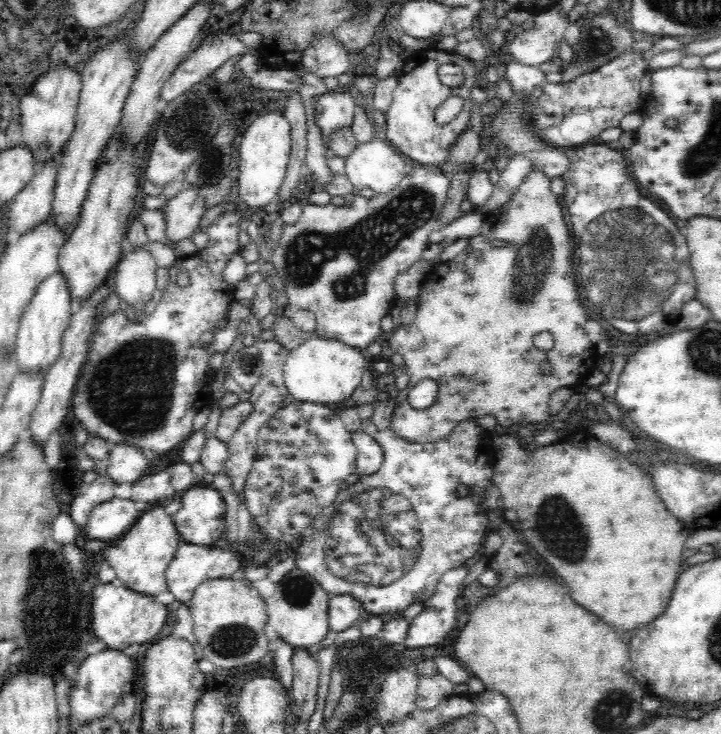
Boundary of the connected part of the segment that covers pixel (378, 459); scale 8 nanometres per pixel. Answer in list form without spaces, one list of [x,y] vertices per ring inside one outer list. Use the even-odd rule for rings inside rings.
[[[362,430],[353,432],[351,437],[357,448],[356,473],[363,477],[378,472],[383,463],[383,450],[378,441]]]

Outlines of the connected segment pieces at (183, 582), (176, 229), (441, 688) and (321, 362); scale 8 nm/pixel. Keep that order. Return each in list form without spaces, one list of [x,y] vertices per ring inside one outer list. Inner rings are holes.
[[[178,540],[178,547],[173,560],[167,566],[165,577],[167,590],[172,592],[176,602],[187,603],[196,587],[202,581],[214,579],[231,579],[232,574],[245,564],[245,559],[238,550],[220,548],[201,548],[184,541]]]
[[[188,187],[179,192],[174,198],[168,199],[162,208],[164,215],[164,224],[166,230],[164,232],[164,240],[168,243],[178,243],[185,238],[191,238],[202,214],[204,214],[204,192],[202,195],[198,193],[198,189]]]
[[[440,673],[435,677],[418,676],[416,708],[424,711],[434,710],[443,698],[454,692],[455,684]]]
[[[312,337],[288,353],[283,366],[284,384],[294,401],[339,408],[358,388],[369,361],[360,349],[337,340]]]

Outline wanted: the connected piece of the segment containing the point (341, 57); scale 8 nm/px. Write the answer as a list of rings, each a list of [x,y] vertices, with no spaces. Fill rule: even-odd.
[[[322,36],[320,40],[312,42],[300,63],[306,73],[321,79],[338,79],[344,74],[350,74],[352,62],[353,59],[342,44],[330,36]]]

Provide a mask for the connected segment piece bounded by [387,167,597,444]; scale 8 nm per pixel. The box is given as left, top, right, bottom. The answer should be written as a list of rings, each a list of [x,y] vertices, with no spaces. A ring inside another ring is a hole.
[[[534,167],[531,173],[523,180],[520,188],[512,195],[512,198],[494,215],[494,222],[490,224],[490,238],[494,240],[506,240],[510,242],[508,247],[498,248],[494,247],[494,250],[480,250],[481,257],[478,260],[471,261],[467,258],[467,265],[464,266],[464,258],[455,257],[454,268],[450,268],[444,276],[436,278],[432,276],[432,270],[428,274],[428,280],[422,284],[420,292],[416,297],[417,313],[415,319],[408,325],[401,325],[397,329],[393,329],[387,336],[388,347],[392,350],[393,354],[402,355],[404,366],[406,366],[406,372],[408,372],[408,388],[406,390],[412,390],[415,384],[418,384],[420,380],[429,378],[437,383],[437,395],[435,401],[425,409],[414,409],[410,407],[407,400],[399,399],[398,403],[394,406],[394,412],[391,413],[391,427],[392,430],[401,436],[404,440],[414,441],[415,443],[433,443],[442,439],[445,439],[453,430],[464,421],[472,420],[472,418],[482,418],[482,416],[494,416],[496,417],[496,429],[510,428],[510,426],[530,426],[538,425],[545,421],[551,421],[552,414],[548,408],[548,402],[551,394],[561,388],[573,388],[575,389],[583,380],[586,380],[587,376],[592,374],[592,371],[597,366],[597,356],[595,343],[592,342],[585,333],[584,326],[586,324],[588,316],[588,310],[585,305],[581,303],[580,294],[578,293],[578,248],[570,244],[570,232],[568,232],[568,226],[564,222],[564,214],[562,213],[562,206],[558,201],[558,197],[550,190],[550,179],[540,169]],[[540,332],[549,332],[554,337],[554,344],[552,350],[544,352],[538,350],[532,342],[532,338]],[[548,360],[550,364],[550,373],[545,374],[540,370],[540,364]]]

